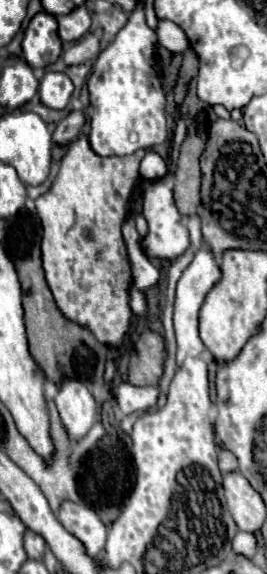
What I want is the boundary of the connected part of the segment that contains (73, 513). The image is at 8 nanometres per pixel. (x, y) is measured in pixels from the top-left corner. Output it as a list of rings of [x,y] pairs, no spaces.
[[[64,501],[58,519],[64,525],[64,529],[68,529],[68,533],[72,533],[84,543],[84,547],[88,549],[88,553],[92,553],[92,557],[96,557],[104,549],[106,527],[96,515],[96,511],[90,509],[88,505]]]

